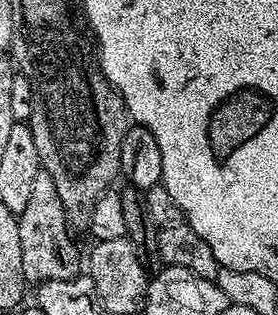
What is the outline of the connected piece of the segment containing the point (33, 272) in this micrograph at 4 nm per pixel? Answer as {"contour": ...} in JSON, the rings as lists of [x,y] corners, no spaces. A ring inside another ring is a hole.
{"contour":[[[43,170],[37,173],[31,198],[19,213],[17,221],[26,281],[72,280],[82,271],[83,256],[82,253],[81,256],[77,253],[77,244],[72,236],[74,233],[63,210],[63,202],[59,202],[59,190],[55,190],[55,182],[51,182],[51,178]]]}

